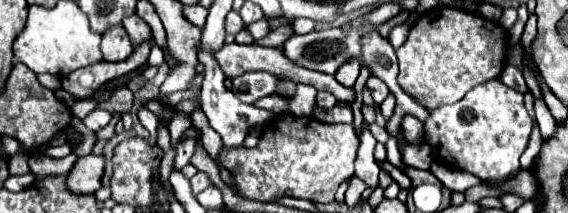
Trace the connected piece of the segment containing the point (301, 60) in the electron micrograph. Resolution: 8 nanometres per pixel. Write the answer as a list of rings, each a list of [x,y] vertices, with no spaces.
[[[365,25],[357,31],[343,31],[343,29],[323,29],[323,31],[311,31],[307,35],[291,35],[285,43],[283,43],[283,55],[287,59],[291,59],[295,65],[301,65],[305,69],[313,69],[313,71],[321,71],[321,73],[335,73],[345,61],[349,59],[359,59],[359,37],[365,31],[371,31],[375,27]]]

